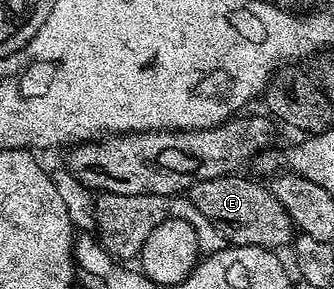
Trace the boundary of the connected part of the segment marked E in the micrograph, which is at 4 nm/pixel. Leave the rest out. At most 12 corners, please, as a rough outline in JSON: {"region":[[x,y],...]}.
{"region":[[232,174],[189,199],[232,245],[280,250],[297,235],[266,183]]}

